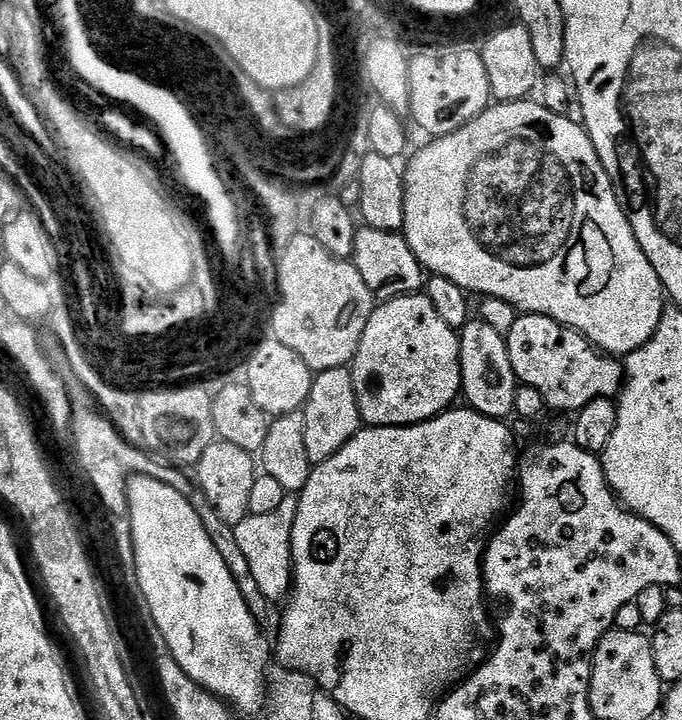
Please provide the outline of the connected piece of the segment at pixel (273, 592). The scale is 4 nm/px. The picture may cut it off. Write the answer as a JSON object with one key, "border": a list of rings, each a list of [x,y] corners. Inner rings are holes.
{"border":[[[285,495],[282,506],[271,514],[254,514],[242,518],[234,527],[238,546],[250,565],[250,574],[254,574],[254,582],[271,602],[283,601],[291,593],[292,578],[292,535],[294,534],[294,518],[298,514],[298,499],[295,495]]]}

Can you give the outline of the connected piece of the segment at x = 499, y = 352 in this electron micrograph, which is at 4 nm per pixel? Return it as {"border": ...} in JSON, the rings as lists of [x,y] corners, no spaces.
{"border":[[[469,319],[464,328],[459,329],[460,337],[460,387],[463,399],[475,412],[486,414],[495,420],[504,420],[515,413],[514,398],[518,381],[514,366],[510,366],[508,341],[503,331],[499,332],[484,320]]]}

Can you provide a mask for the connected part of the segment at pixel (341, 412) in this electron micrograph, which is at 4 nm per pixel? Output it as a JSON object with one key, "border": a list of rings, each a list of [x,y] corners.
{"border":[[[351,367],[315,373],[310,398],[304,403],[302,411],[306,422],[306,454],[310,454],[310,462],[315,466],[334,458],[334,454],[338,454],[346,442],[353,440],[362,427]]]}

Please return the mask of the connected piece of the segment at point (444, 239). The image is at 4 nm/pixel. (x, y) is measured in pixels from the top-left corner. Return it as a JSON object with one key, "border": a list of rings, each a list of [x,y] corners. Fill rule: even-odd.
{"border":[[[532,98],[506,100],[489,103],[487,110],[478,114],[478,118],[466,122],[466,126],[427,142],[429,144],[425,148],[411,153],[412,161],[409,162],[408,168],[406,164],[403,169],[406,218],[402,229],[404,241],[410,246],[410,250],[414,250],[418,262],[425,270],[433,276],[449,279],[468,294],[477,292],[480,296],[505,300],[510,307],[517,308],[517,313],[554,318],[570,326],[575,332],[581,332],[594,347],[607,352],[609,356],[627,358],[631,352],[650,342],[654,330],[658,330],[658,322],[666,307],[666,293],[654,266],[650,266],[650,258],[642,254],[642,246],[638,246],[638,238],[634,238],[627,211],[583,124],[574,123],[569,115],[548,110],[543,103]]]}

